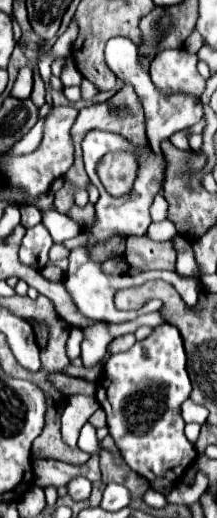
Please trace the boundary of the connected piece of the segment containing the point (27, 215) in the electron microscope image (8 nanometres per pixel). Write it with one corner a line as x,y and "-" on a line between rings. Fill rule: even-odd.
21,205
21,225
23,227
33,227
37,223
41,223
41,211
33,205

